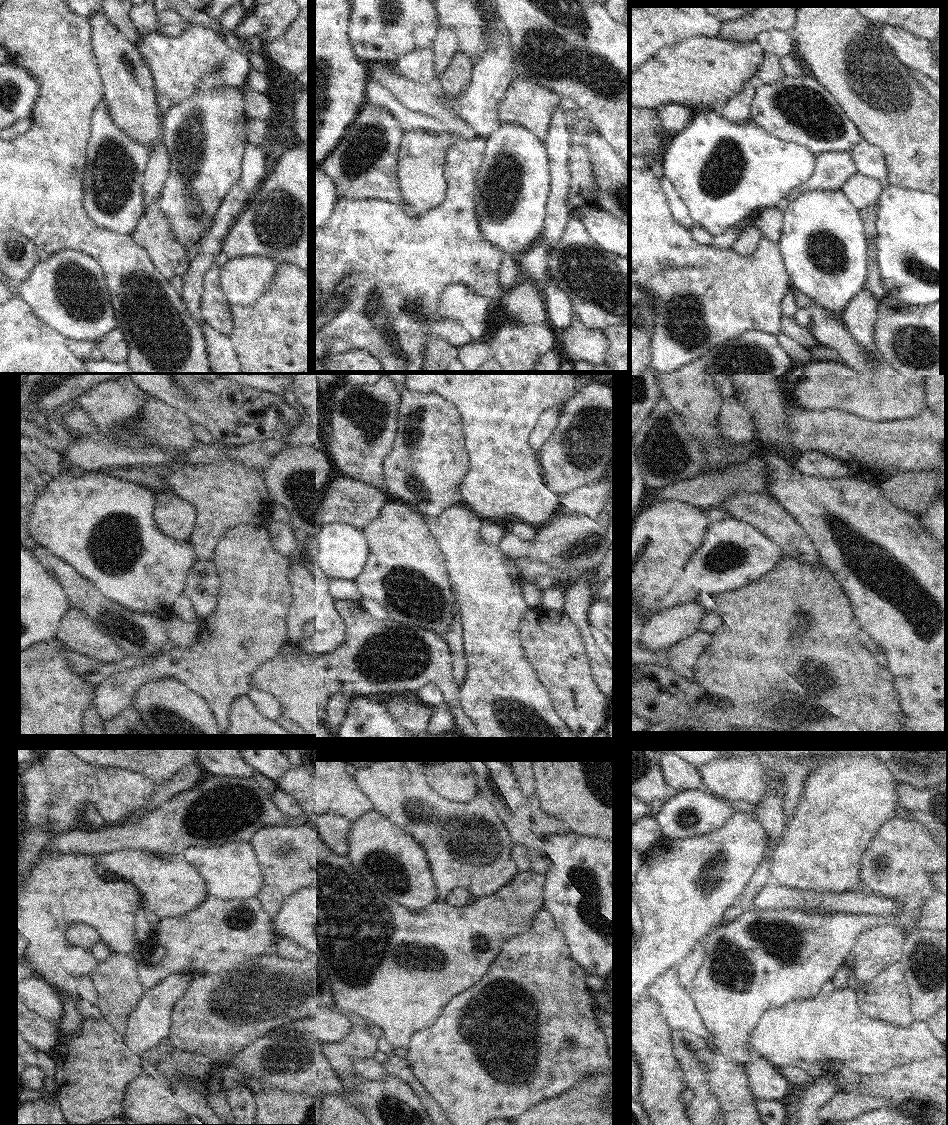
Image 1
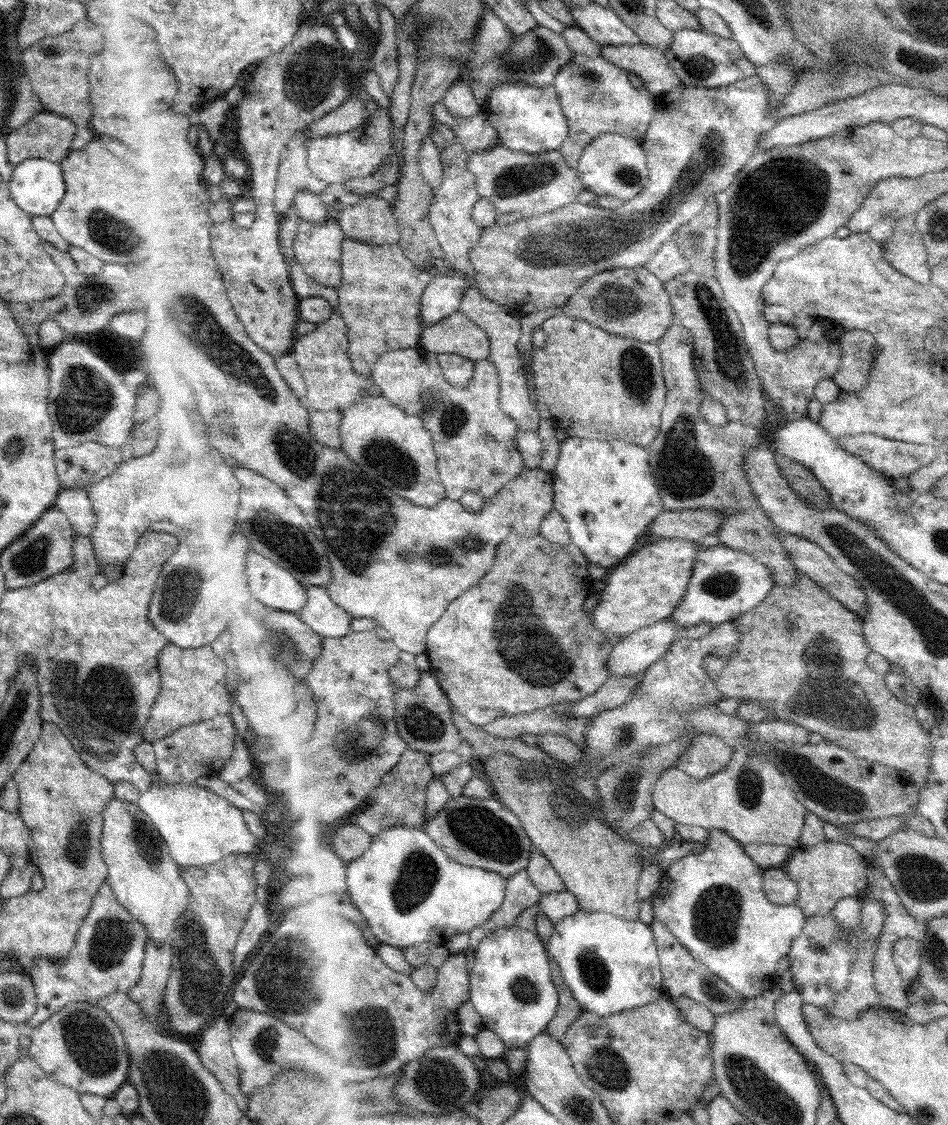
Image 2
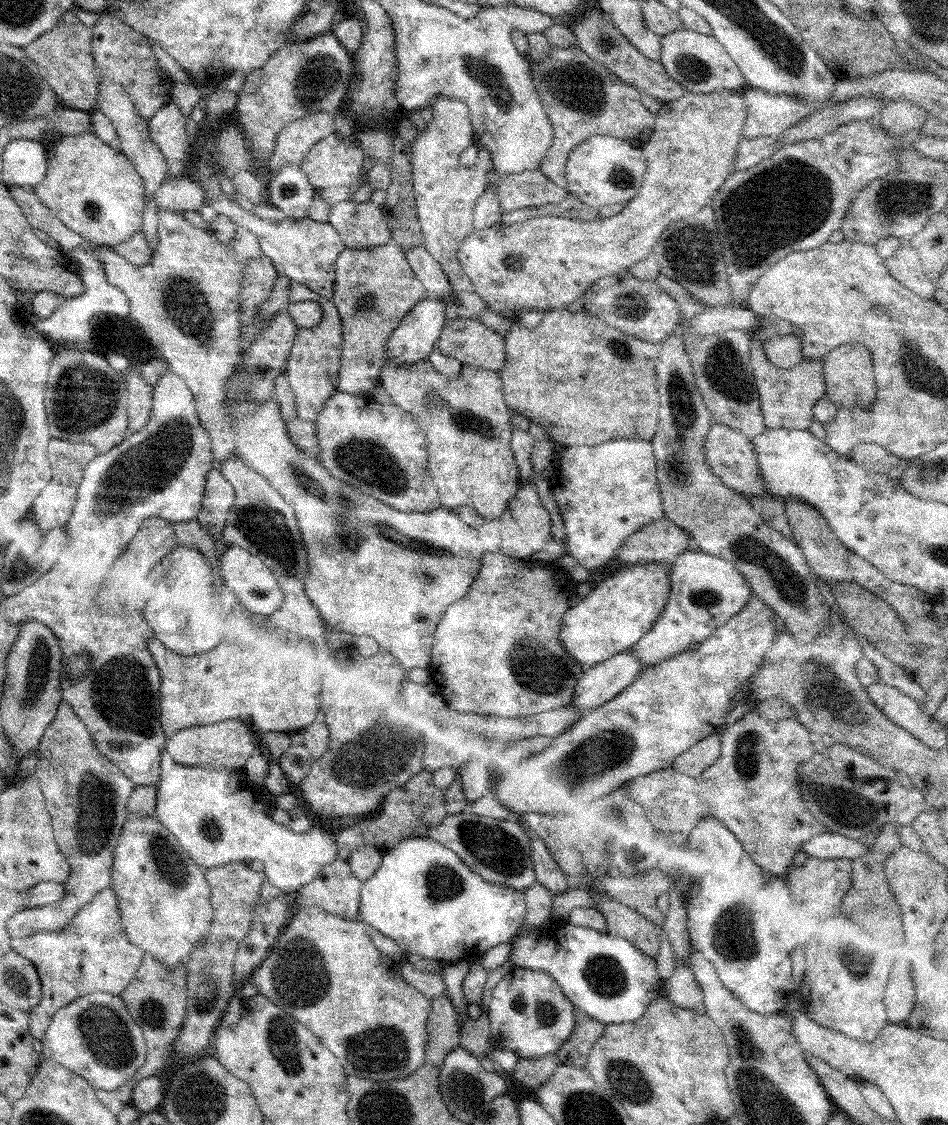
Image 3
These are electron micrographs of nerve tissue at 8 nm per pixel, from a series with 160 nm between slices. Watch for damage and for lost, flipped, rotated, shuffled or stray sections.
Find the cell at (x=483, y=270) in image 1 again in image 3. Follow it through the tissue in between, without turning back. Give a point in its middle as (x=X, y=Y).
(x=109, y=677)

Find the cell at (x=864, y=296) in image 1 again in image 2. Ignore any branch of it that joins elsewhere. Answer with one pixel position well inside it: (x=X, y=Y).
(x=550, y=1076)

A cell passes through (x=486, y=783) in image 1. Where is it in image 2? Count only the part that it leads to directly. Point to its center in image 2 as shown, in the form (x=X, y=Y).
(x=503, y=325)

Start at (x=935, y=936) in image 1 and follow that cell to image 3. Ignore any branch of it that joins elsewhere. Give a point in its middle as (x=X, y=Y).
(x=936, y=244)

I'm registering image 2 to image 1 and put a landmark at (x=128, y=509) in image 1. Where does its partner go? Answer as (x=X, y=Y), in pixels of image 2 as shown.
(x=728, y=881)

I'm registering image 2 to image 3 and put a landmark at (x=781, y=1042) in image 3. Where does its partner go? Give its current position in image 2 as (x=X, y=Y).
(x=770, y=1028)

